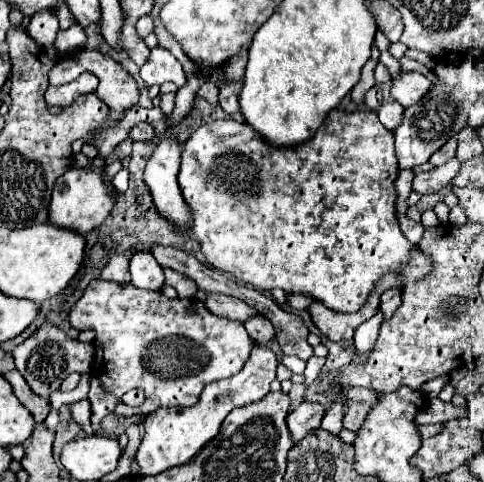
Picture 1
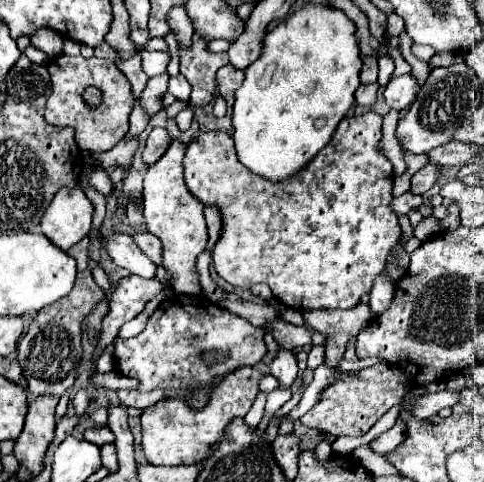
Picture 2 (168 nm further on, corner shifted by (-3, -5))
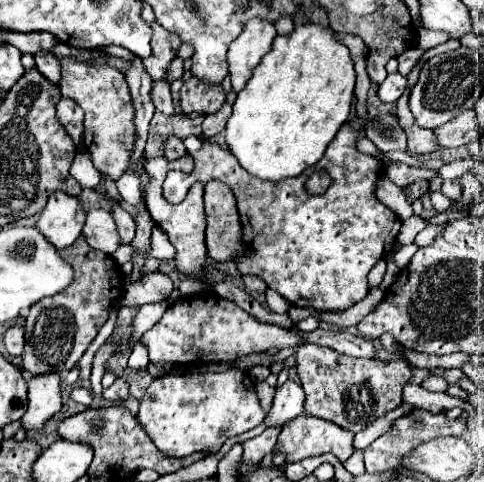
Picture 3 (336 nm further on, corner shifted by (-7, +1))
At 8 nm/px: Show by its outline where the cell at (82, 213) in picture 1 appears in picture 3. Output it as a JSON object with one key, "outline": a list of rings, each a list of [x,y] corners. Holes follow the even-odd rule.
{"outline":[[[54,191],[36,223],[38,231],[56,247],[72,245],[86,223],[86,211],[78,197],[64,191]]]}

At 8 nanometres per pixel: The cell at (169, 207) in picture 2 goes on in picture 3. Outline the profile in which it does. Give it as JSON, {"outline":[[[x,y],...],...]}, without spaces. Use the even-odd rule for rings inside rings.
{"outline":[[[184,155],[180,159],[174,159],[174,161],[168,161],[164,157],[156,157],[156,159],[150,159],[144,163],[148,175],[150,175],[150,185],[148,185],[148,191],[146,191],[146,203],[148,203],[148,211],[154,219],[154,223],[168,235],[170,243],[176,247],[176,257],[174,257],[174,263],[176,263],[176,269],[184,275],[192,275],[194,279],[198,279],[204,287],[208,287],[208,279],[206,279],[206,259],[208,259],[208,251],[206,251],[206,243],[204,243],[204,231],[206,231],[206,215],[204,215],[204,205],[202,205],[202,193],[204,193],[204,185],[200,183],[194,183],[186,195],[186,199],[178,205],[174,203],[168,203],[162,195],[162,185],[164,185],[164,179],[166,179],[166,173],[172,171],[172,169],[180,169],[184,173],[192,173],[194,169],[194,161],[190,155]]]}

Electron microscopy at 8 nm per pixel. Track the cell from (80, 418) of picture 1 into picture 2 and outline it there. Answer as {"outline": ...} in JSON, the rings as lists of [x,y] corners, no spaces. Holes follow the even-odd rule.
{"outline":[[[92,427],[84,431],[84,439],[102,447],[106,443],[114,443],[114,433],[108,427]]]}

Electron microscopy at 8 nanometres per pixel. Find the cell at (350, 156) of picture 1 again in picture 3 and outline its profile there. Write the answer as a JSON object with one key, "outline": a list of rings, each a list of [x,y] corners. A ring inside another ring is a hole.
{"outline":[[[344,123],[334,141],[328,145],[324,157],[316,165],[308,167],[298,177],[282,179],[276,183],[262,181],[246,173],[246,169],[236,161],[236,157],[228,149],[222,149],[218,143],[210,139],[198,139],[196,136],[186,137],[184,145],[188,153],[194,157],[194,171],[190,174],[179,170],[170,171],[164,181],[163,195],[168,202],[178,204],[183,201],[188,189],[195,182],[208,183],[218,179],[226,183],[236,197],[242,225],[240,239],[244,247],[234,257],[240,275],[258,275],[270,289],[278,291],[290,305],[320,311],[344,311],[368,295],[370,287],[366,275],[380,259],[386,259],[390,255],[396,243],[396,235],[400,231],[400,219],[376,199],[376,185],[382,177],[382,161],[356,149],[358,137],[364,135],[366,135],[364,127],[354,129],[350,127],[350,123]],[[320,169],[324,169],[332,177],[332,185],[322,195],[310,195],[304,183],[314,171]]]}

